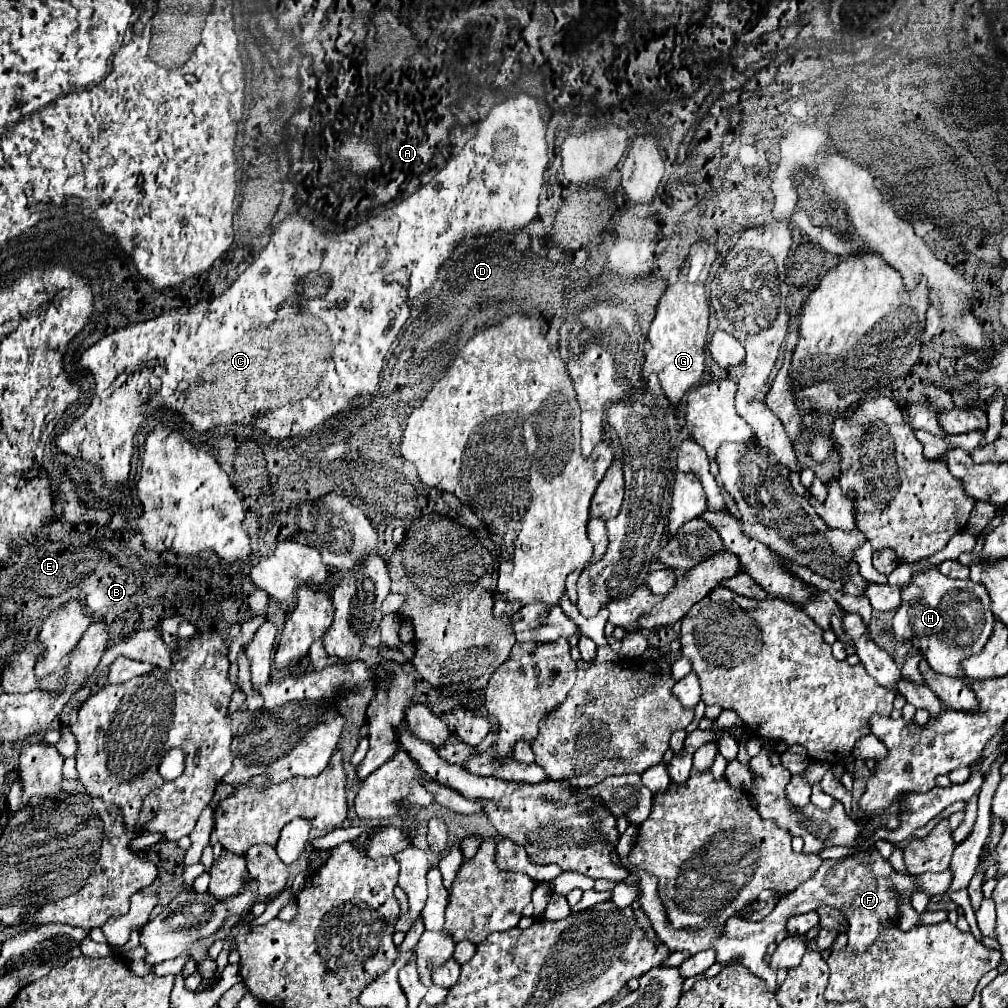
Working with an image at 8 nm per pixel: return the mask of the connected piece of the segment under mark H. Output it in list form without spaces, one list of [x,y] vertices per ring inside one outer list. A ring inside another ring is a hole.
[[[929,566],[925,570],[925,574],[917,574],[913,578],[913,582],[903,586],[903,604],[897,610],[895,618],[893,618],[893,628],[895,634],[899,638],[913,638],[913,648],[917,652],[921,652],[925,656],[925,660],[929,662],[929,666],[937,672],[937,674],[945,674],[945,676],[955,676],[961,678],[963,682],[971,684],[971,678],[965,678],[965,670],[961,670],[961,662],[965,658],[971,658],[973,654],[981,654],[981,650],[985,648],[985,642],[989,640],[989,634],[993,632],[993,622],[995,616],[991,612],[991,598],[985,590],[985,586],[975,584],[975,582],[963,582],[963,580],[951,580],[943,574],[937,572],[937,566]]]

